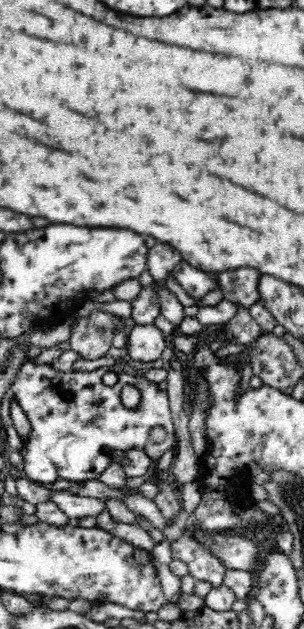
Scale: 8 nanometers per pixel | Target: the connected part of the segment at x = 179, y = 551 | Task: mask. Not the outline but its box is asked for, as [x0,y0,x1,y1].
[170,528,227,588]

